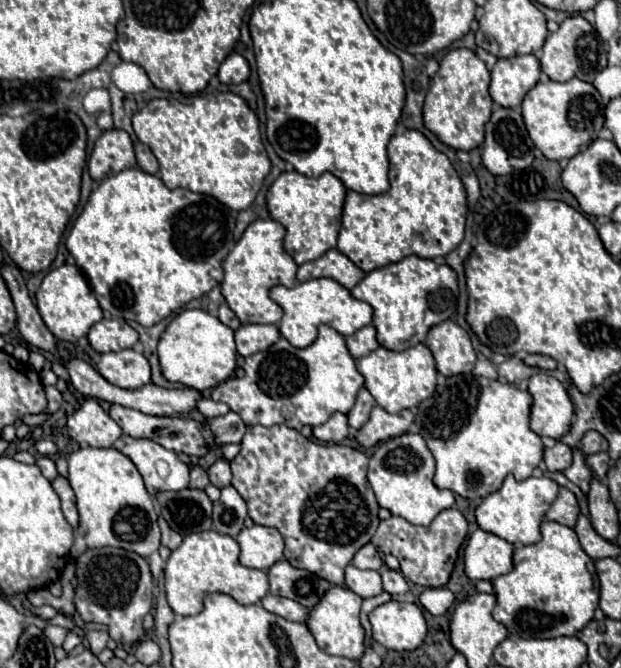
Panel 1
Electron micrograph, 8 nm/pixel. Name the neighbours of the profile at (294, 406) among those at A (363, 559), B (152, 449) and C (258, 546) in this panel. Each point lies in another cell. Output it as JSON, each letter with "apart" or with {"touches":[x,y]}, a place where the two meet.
{"A":"apart","B":"apart","C":"apart"}

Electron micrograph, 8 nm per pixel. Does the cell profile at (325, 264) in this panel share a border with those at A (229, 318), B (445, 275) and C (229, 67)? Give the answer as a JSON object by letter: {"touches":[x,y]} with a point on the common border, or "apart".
{"A":"apart","B":{"touches":[358,282]},"C":"apart"}

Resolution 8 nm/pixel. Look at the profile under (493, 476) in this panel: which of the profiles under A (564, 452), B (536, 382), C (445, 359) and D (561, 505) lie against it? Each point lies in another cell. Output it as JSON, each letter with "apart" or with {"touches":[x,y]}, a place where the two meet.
{"A":{"touches":[542,457]},"B":{"touches":[529,414]},"C":{"touches":[455,374]},"D":"apart"}

